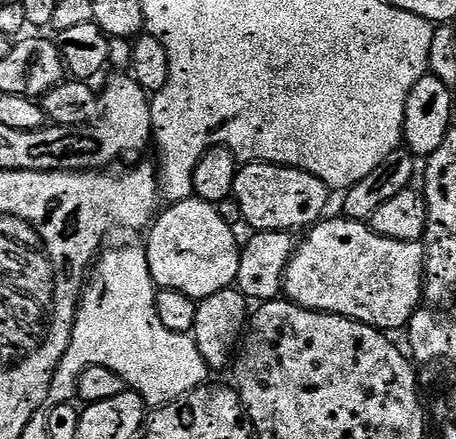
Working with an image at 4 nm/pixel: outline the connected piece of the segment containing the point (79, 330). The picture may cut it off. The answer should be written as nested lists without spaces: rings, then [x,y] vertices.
[[[140,246],[107,251],[99,256],[82,292],[70,345],[52,378],[47,406],[73,402],[82,373],[94,365],[114,369],[114,373],[118,373],[118,377],[122,377],[152,409],[165,407],[196,387],[205,386],[210,369],[202,353],[198,353],[195,338],[191,334],[174,333],[158,321],[158,288],[152,280],[147,250]]]

